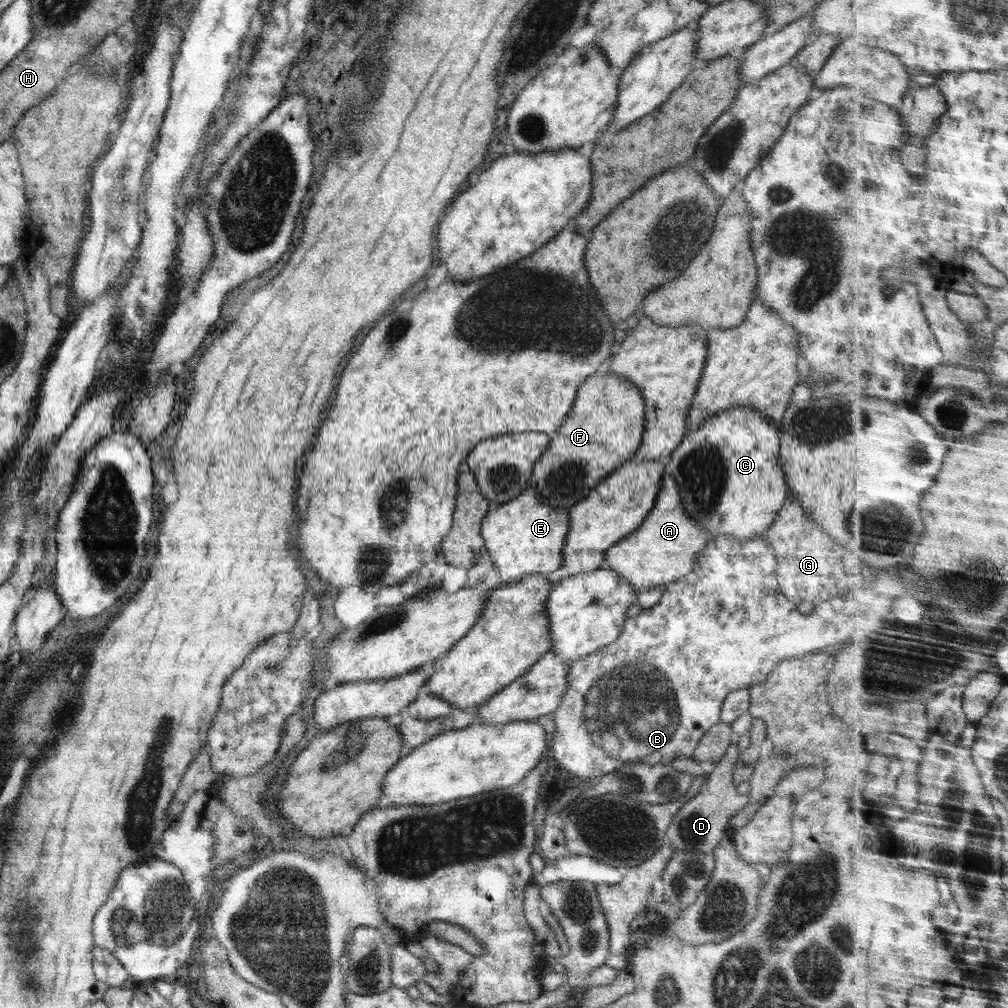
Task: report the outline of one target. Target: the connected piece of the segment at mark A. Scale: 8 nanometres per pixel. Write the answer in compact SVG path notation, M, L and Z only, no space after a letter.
M665 474L660 484L654 506L644 521L632 533L615 542L603 557L604 565L615 570L633 586L636 594L653 586L663 587L692 572L694 557L712 539L684 510L678 486L670 474Z

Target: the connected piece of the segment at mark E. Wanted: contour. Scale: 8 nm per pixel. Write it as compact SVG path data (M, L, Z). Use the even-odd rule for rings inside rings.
M530 486L522 494L488 511L481 522L483 548L498 569L500 584L516 583L532 574L557 571L563 563L562 549L569 529L568 507L554 508Z

